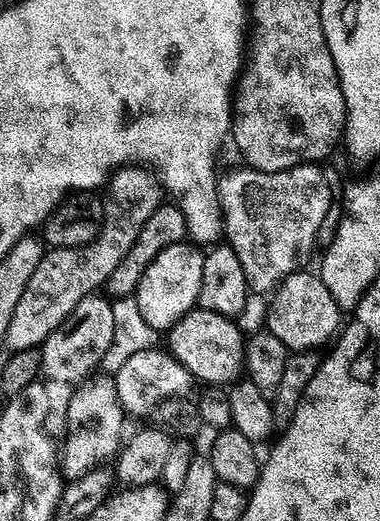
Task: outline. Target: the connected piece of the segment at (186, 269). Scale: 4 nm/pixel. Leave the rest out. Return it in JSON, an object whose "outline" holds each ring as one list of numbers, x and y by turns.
{"outline":[[181,243,166,247,152,260,135,291,137,307,143,319,155,331,167,331,190,310,197,308,202,287,204,253,195,244]]}

